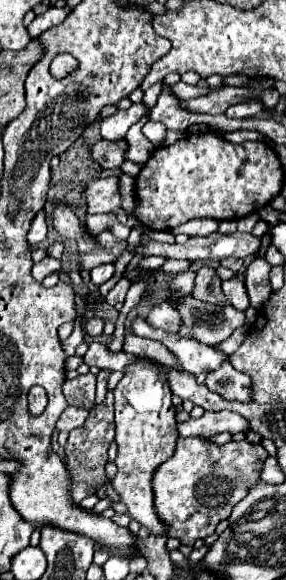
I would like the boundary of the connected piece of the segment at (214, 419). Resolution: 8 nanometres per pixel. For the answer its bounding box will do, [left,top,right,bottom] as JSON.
[178,410,250,438]

